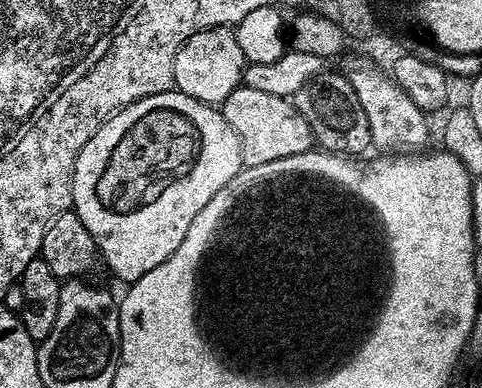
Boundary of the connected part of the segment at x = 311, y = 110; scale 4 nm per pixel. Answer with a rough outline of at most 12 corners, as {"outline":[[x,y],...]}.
{"outline":[[325,73],[294,96],[333,155],[372,147],[353,80]]}

